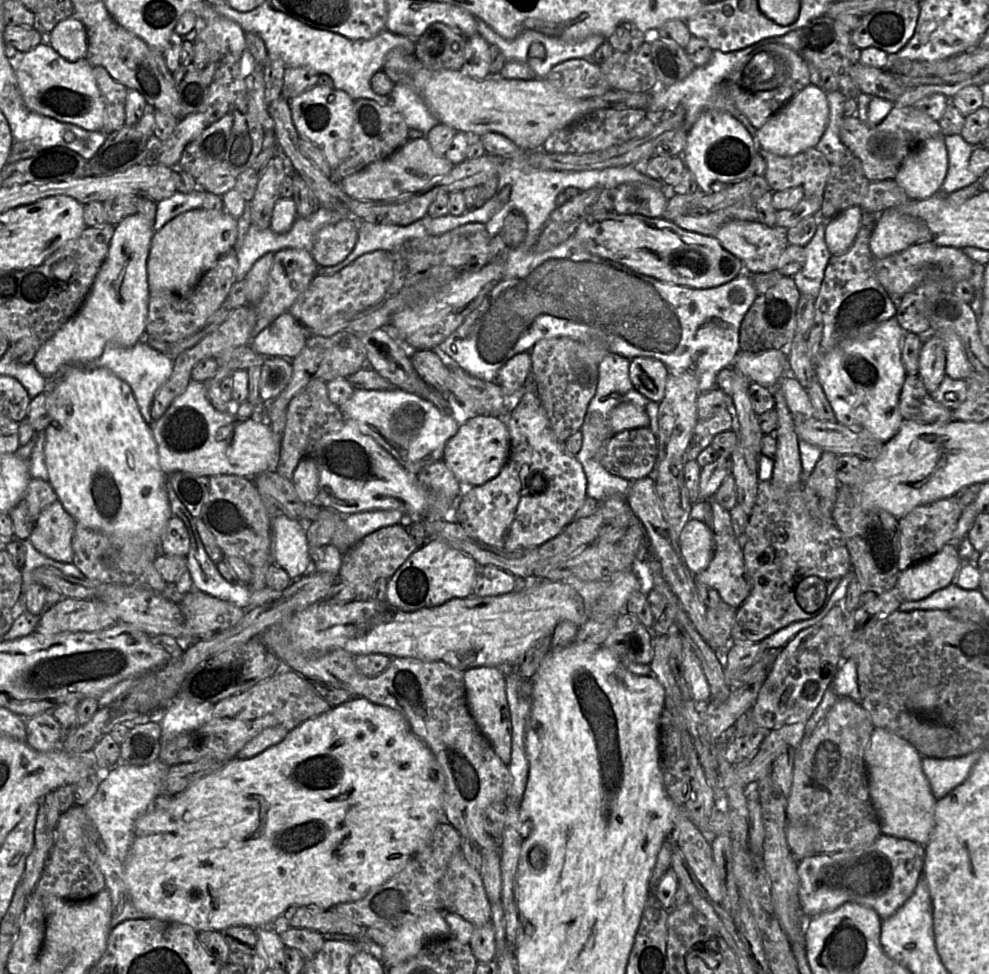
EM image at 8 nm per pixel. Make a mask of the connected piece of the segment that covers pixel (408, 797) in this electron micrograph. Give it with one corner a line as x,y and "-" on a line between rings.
353,697
349,701
332,707
329,711
315,716
298,727
291,730
288,735
278,744
267,748
262,753
251,757
241,759
235,757
227,761
219,770
204,776
198,781
191,784
183,792
169,798
156,797
156,806
153,809
147,810
135,822
134,837
131,848
124,865
125,882
131,900
137,910
145,915
145,918
157,918
166,921
178,922
192,927
196,932
215,930
223,932
230,926
248,926
251,928
271,927
274,921
285,914
292,908
318,906
322,909
331,909
337,904
355,902
367,895
373,888
385,883
396,874
398,874
409,862
409,860
421,850
431,837
435,826
444,819
442,811
442,786
443,777
437,762
428,749
428,747
420,740
410,729
404,715
394,709
375,704
364,697

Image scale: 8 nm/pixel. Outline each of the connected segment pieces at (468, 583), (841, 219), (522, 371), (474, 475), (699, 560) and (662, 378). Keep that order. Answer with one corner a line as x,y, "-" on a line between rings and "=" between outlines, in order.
437,538
426,540
425,544
413,552
388,579
386,602
403,612
414,612
420,609
433,608
454,598
465,598
472,594
479,566
469,555
453,548
=
851,206
825,223
825,242
831,255
845,252
859,229
863,208
=
522,352
509,359
498,371
495,379
508,399
523,387
531,377
530,352
=
477,415
461,423
457,432
447,441
442,459
453,472
464,489
485,483
495,477
508,460
510,453
510,436
505,419
491,415
=
690,519
680,536
681,557
690,572
703,571
711,562
715,550
712,530
702,521
=
635,357
630,360
629,378
634,388
650,401
660,403
670,371
655,358

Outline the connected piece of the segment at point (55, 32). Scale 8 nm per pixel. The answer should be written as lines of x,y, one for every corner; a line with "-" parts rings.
71,16
61,20
49,34
49,45
67,61
75,62
86,57
86,30
76,18

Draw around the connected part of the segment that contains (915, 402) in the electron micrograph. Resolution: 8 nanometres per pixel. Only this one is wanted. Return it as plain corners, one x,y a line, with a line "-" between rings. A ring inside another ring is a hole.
907,375
900,393
899,410
904,420
918,424
953,420
952,409
935,401
918,375

